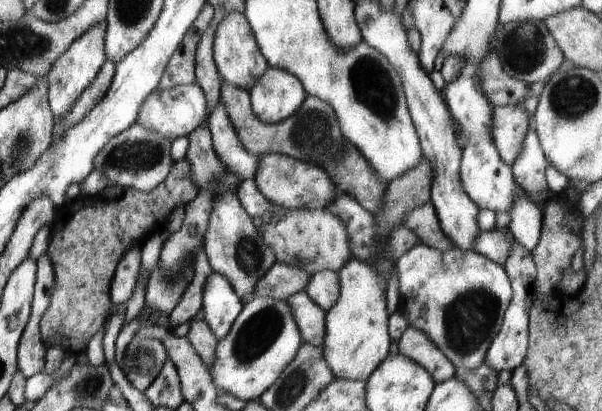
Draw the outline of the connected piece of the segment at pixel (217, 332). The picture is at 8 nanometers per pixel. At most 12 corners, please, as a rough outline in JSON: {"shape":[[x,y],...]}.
{"shape":[[220,273],[206,278],[201,310],[217,339],[244,303]]}

